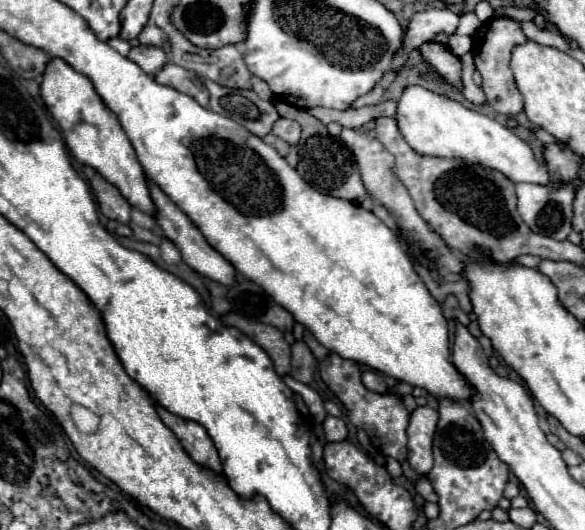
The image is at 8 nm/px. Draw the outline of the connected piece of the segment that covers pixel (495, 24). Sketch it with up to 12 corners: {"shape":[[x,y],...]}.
{"shape":[[494,16],[472,40],[482,90],[494,110],[522,110],[510,56],[528,42],[522,24]]}

